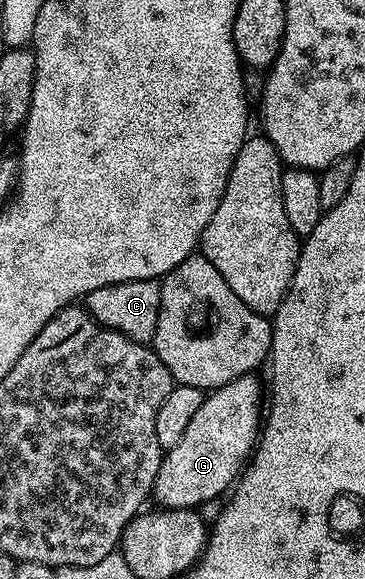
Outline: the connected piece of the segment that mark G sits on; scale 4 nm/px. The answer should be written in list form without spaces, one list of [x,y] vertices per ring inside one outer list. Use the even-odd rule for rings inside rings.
[[[256,373],[239,376],[231,380],[231,384],[212,391],[203,404],[199,404],[179,444],[164,451],[151,495],[158,507],[166,510],[198,508],[205,501],[220,499],[236,483],[250,461],[263,425],[261,382],[257,377]]]

